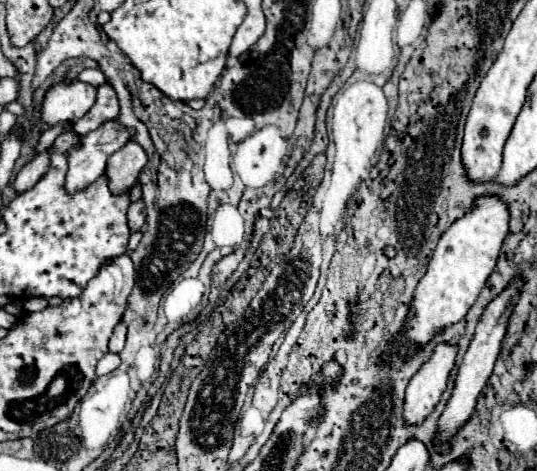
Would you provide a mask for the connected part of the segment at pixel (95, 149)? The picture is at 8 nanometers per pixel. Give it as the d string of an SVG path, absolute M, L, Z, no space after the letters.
M116 120L100 124L100 128L80 136L80 142L66 152L68 172L64 190L68 194L82 192L104 174L106 160L130 140L130 134Z

